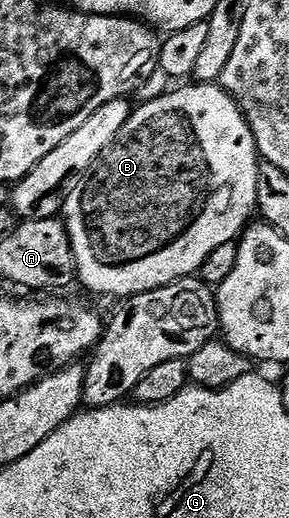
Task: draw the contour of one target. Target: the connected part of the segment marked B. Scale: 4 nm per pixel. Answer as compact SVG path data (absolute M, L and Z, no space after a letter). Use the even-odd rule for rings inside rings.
M184 84L181 90L172 90L161 98L152 98L145 106L137 105L132 115L126 120L122 132L111 142L92 164L92 169L80 179L64 200L62 221L68 228L72 241L72 251L76 257L76 276L79 285L93 290L96 294L113 294L119 300L127 300L133 294L150 292L180 278L195 275L206 256L214 252L221 244L236 242L249 225L248 217L256 210L256 193L258 192L258 172L261 159L258 157L256 141L252 129L244 119L236 101L230 94L216 84Z

